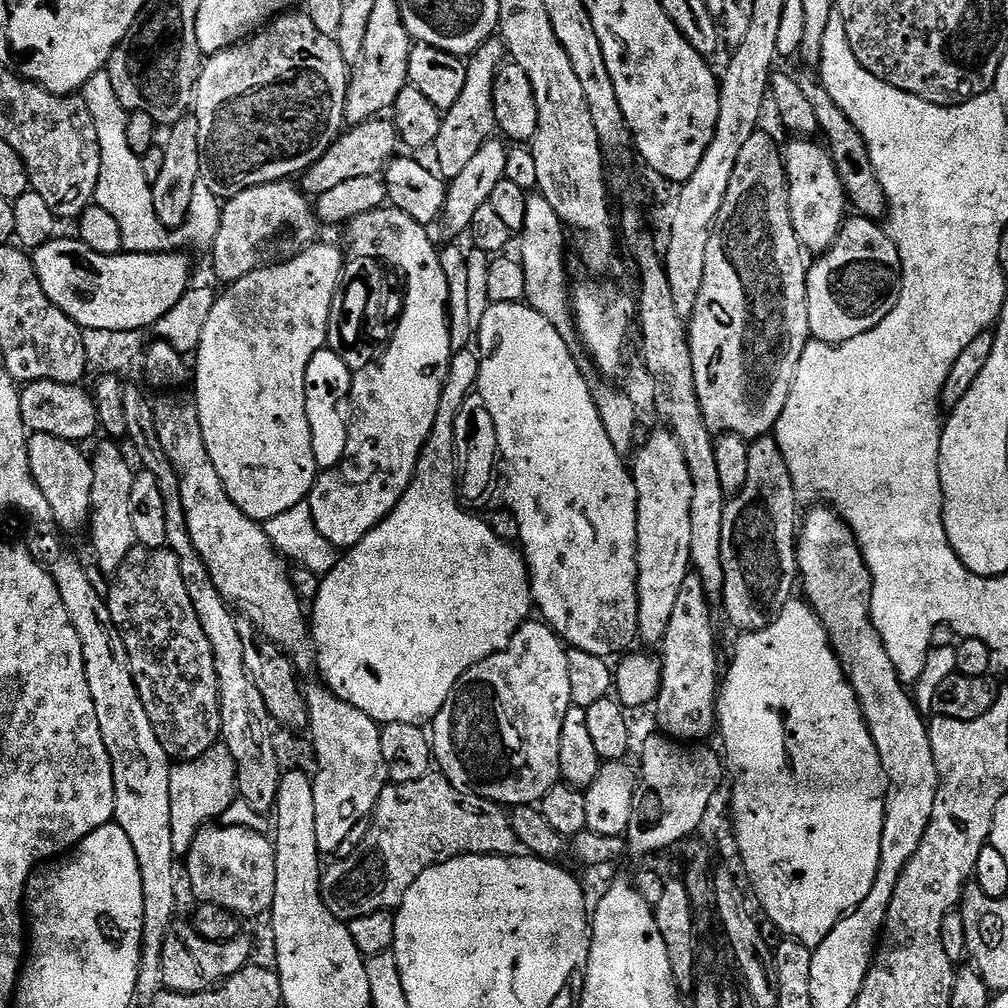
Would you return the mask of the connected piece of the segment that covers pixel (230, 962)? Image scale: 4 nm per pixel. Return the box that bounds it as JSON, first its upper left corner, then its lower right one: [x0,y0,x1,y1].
[162,918,252,992]

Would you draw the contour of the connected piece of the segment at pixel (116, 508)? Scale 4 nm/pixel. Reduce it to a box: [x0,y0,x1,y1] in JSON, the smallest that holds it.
[90,438,137,576]

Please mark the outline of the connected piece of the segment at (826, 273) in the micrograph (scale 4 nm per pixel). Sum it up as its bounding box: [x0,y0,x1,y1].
[808,214,902,344]

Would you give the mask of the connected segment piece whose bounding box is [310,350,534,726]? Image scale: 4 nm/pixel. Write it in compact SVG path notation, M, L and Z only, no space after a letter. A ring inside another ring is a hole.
M465 350L453 355L448 367L448 377L442 390L442 398L438 402L438 414L434 418L432 435L428 437L424 448L420 451L420 457L416 463L416 473L412 475L410 486L402 494L398 506L394 506L391 514L381 524L374 526L374 530L370 530L370 534L366 534L366 538L358 541L353 548L347 549L329 572L323 573L321 580L324 581L321 582L320 589L316 592L316 601L313 602L312 608L310 604L310 635L315 655L320 655L319 679L328 687L328 691L333 692L338 698L342 698L342 702L350 702L350 706L362 710L362 714L366 714L381 726L385 724L423 725L425 722L435 720L442 710L446 698L450 698L458 678L462 678L462 674L466 674L466 670L470 670L470 666L485 660L487 656L506 645L513 633L534 612L532 582L528 564L524 561L523 551L515 543L498 537L491 529L489 521L483 515L465 507L458 495L456 419L462 410L465 398L475 389L476 379L480 373L480 361L481 357L472 350Z

